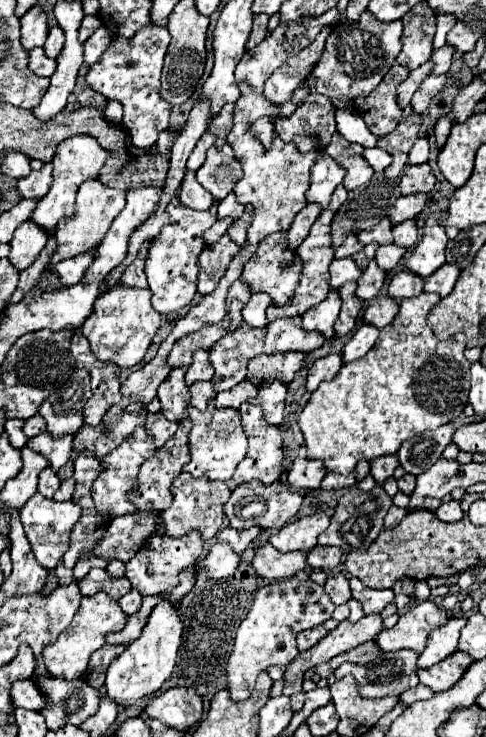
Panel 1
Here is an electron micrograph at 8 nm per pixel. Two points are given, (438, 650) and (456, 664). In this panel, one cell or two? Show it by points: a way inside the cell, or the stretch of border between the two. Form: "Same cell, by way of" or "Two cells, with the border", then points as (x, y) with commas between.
Two cells, with the border (417, 669), (425, 670), (431, 668), (438, 662), (449, 658), (459, 649)

